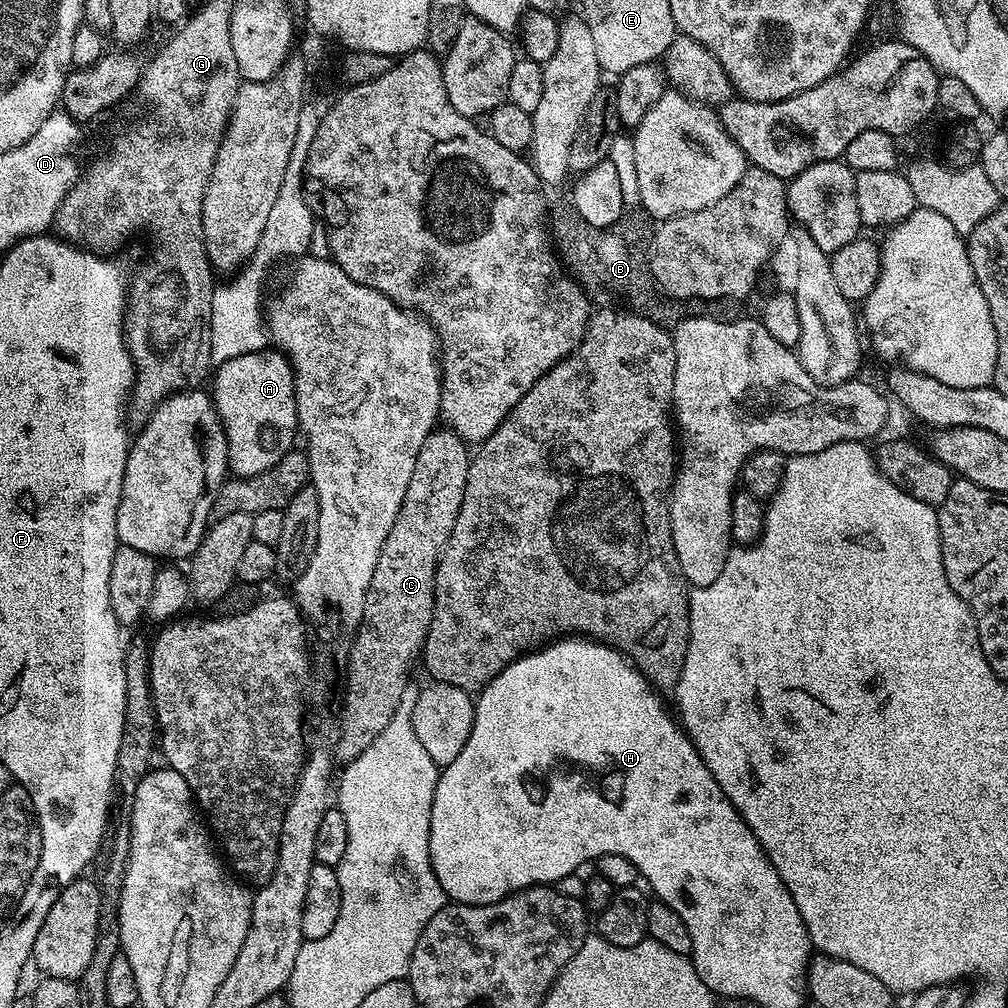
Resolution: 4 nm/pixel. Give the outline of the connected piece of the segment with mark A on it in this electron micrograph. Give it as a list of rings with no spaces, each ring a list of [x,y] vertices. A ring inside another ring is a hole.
[[[265,350],[230,358],[230,362],[215,369],[211,384],[210,395],[216,401],[216,409],[224,423],[224,433],[228,439],[228,467],[236,476],[262,474],[262,470],[270,470],[270,466],[277,464],[287,452],[293,451],[295,444],[292,443],[296,436],[298,440],[296,376],[292,373],[292,363],[283,352]]]

